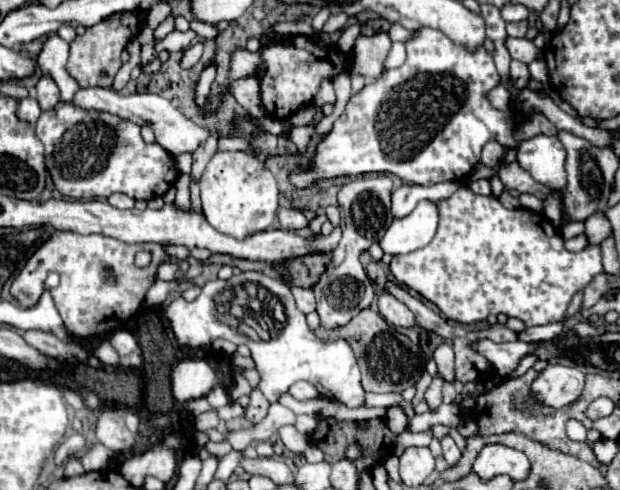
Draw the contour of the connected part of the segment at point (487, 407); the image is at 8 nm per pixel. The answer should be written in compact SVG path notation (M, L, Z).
M535 368L527 370L519 378L507 378L499 386L495 386L491 392L477 396L475 406L475 418L479 422L479 436L491 436L491 434L503 434L503 432L519 432L525 434L537 442L545 442L549 448L561 450L565 454L573 454L575 458L581 458L589 462L591 466L599 468L599 460L595 458L591 446L587 442L573 442L565 434L565 424L571 418L571 414L553 414L551 408L541 408L539 402L535 402L531 394L531 384L539 376Z

